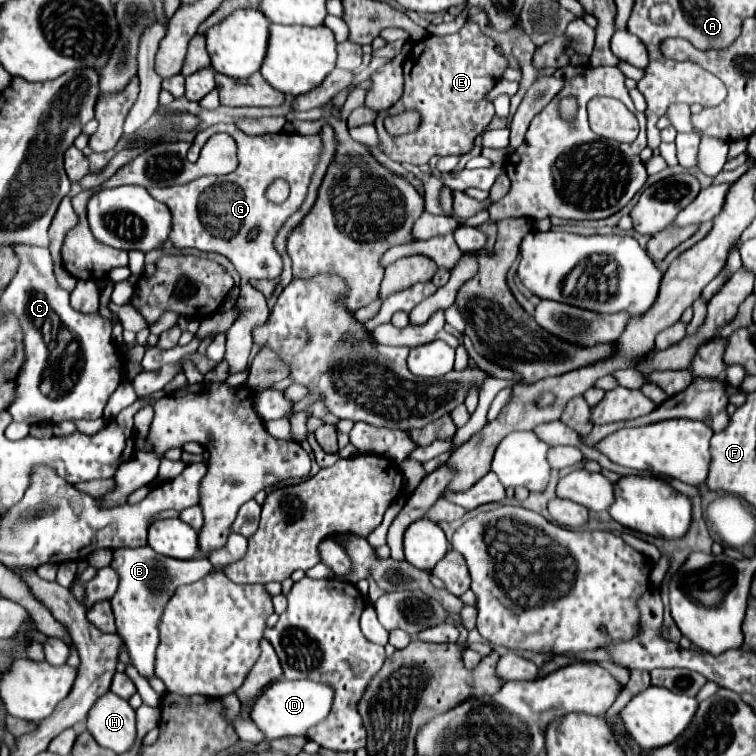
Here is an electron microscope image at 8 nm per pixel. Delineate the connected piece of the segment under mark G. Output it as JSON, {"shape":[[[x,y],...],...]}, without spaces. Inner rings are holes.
{"shape":[[[217,123],[197,133],[187,155],[189,161],[197,161],[205,141],[219,131],[227,131],[237,141],[239,167],[233,173],[221,177],[205,175],[185,185],[165,189],[149,187],[149,193],[153,199],[165,203],[173,215],[173,229],[169,239],[175,247],[193,247],[227,257],[241,275],[241,283],[247,283],[249,279],[275,279],[283,271],[283,259],[273,247],[273,241],[285,221],[303,205],[307,197],[313,171],[323,151],[321,135],[305,137],[299,133],[267,133],[251,137],[231,123]],[[275,179],[285,179],[291,187],[291,193],[283,203],[273,203],[265,195],[267,187]],[[255,229],[257,235],[249,239],[249,233]]]}

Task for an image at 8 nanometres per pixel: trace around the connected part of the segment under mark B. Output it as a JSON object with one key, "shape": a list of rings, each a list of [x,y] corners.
{"shape":[[[137,547],[137,549],[117,549],[113,553],[111,567],[119,573],[119,589],[111,599],[117,633],[123,639],[125,649],[129,651],[133,667],[139,671],[141,677],[151,679],[155,675],[155,651],[159,645],[159,631],[157,621],[163,613],[167,599],[175,593],[179,585],[195,583],[211,573],[211,563],[205,557],[195,557],[189,561],[179,561],[173,557],[165,557],[155,553],[151,547]]]}

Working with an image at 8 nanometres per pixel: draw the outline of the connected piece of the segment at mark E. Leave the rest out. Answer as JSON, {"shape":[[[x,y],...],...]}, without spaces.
{"shape":[[[465,23],[461,31],[453,35],[429,35],[421,39],[417,45],[413,45],[411,55],[403,63],[405,91],[389,109],[389,115],[399,115],[407,109],[413,109],[421,115],[421,125],[411,135],[391,137],[385,131],[381,117],[377,117],[375,127],[383,145],[383,153],[397,163],[411,165],[425,165],[435,155],[445,157],[469,153],[475,137],[487,129],[495,115],[493,103],[485,101],[485,93],[497,83],[495,73],[499,73],[501,79],[505,67],[507,59],[495,51],[493,39],[483,35],[477,23]]]}

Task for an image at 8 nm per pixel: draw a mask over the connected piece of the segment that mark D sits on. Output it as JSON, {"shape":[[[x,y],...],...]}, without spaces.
{"shape":[[[279,679],[271,683],[255,701],[255,707],[251,709],[253,723],[265,733],[265,737],[279,739],[279,737],[295,737],[295,735],[307,735],[309,727],[315,727],[319,721],[327,719],[331,705],[335,699],[333,687],[329,683],[317,683],[311,679],[301,681],[287,681]]]}

